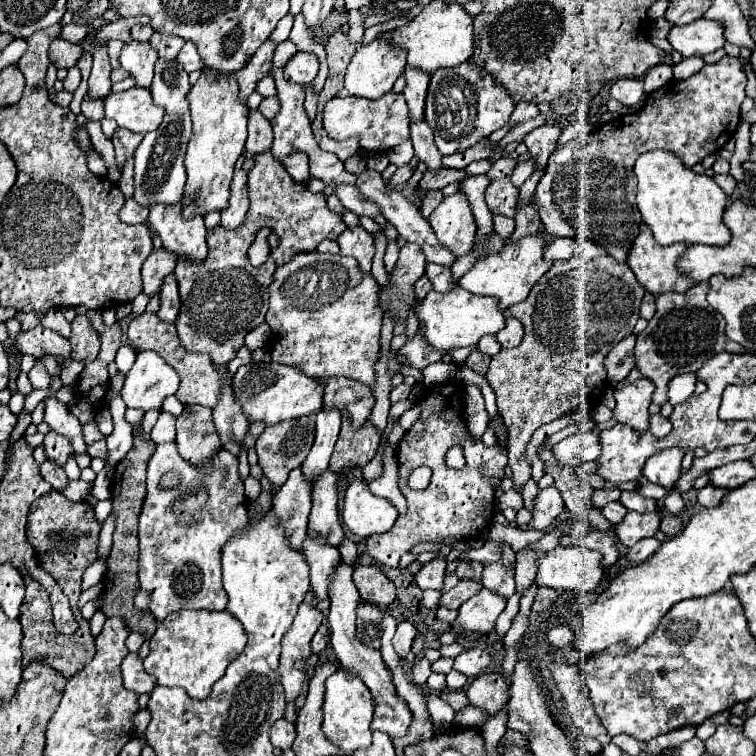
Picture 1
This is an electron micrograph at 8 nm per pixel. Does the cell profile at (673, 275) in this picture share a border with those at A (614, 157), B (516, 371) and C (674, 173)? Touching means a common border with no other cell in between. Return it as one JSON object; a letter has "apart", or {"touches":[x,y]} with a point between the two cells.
{"A":{"touches":[632,242]},"B":{"touches":[636,276]},"C":{"touches":[657,241]}}

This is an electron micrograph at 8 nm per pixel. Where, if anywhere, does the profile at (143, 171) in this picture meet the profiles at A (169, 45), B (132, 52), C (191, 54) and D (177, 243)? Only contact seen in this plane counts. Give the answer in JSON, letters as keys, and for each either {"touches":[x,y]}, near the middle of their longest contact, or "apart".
{"A":{"touches":[167,57]},"B":{"touches":[153,72]},"C":{"touches":[182,66]},"D":{"touches":[166,204]}}

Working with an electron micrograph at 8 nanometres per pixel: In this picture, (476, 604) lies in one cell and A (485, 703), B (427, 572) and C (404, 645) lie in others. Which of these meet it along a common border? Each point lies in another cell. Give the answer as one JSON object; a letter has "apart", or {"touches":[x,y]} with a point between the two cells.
{"A":"apart","B":"apart","C":"apart"}

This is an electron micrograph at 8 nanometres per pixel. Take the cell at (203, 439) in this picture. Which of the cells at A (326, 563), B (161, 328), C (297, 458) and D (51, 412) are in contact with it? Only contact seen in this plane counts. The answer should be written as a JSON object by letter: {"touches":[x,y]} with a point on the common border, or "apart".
{"A":"apart","B":{"touches":[199,404]},"C":"apart","D":"apart"}

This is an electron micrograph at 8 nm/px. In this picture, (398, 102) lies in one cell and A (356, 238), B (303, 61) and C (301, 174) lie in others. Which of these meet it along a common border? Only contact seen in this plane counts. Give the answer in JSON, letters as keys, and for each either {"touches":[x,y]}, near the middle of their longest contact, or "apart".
{"A":"apart","B":"apart","C":"apart"}

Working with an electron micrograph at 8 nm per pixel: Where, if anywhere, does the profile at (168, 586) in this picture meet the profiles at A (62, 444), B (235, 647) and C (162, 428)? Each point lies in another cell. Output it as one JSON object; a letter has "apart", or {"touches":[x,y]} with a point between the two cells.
{"A":"apart","B":{"touches":[193,609]},"C":{"touches":[164,442]}}

